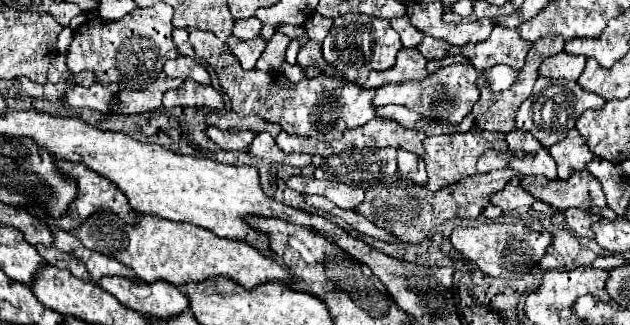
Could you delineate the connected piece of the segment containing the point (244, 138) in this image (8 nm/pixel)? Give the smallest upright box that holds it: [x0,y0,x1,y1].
[207,126,255,150]

